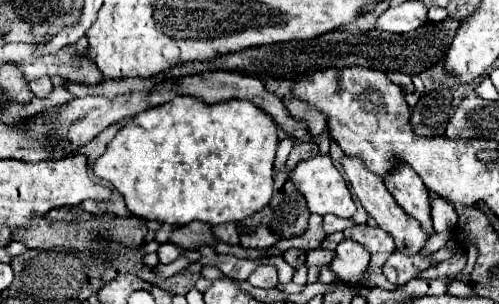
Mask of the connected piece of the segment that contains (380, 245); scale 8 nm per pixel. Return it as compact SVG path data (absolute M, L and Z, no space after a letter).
M368 224L354 226L352 230L344 230L344 238L362 244L370 254L374 254L374 252L388 252L388 254L392 254L396 250L392 238L388 238L388 234L384 234L384 230L372 228Z

